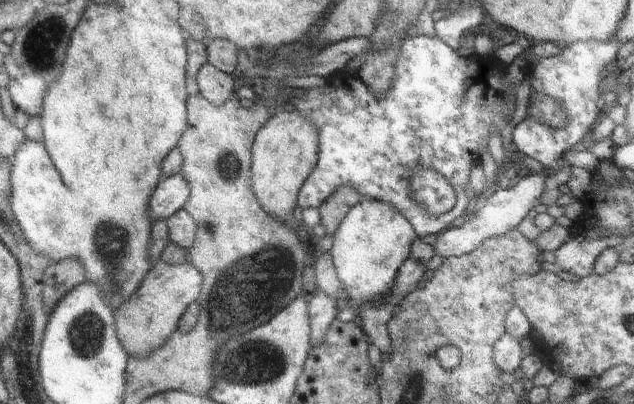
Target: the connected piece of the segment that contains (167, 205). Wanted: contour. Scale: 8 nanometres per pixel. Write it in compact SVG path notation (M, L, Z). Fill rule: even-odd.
M183 172L172 177L162 177L150 199L149 216L152 223L166 220L174 215L174 212L182 209L188 201L189 193L190 186Z

